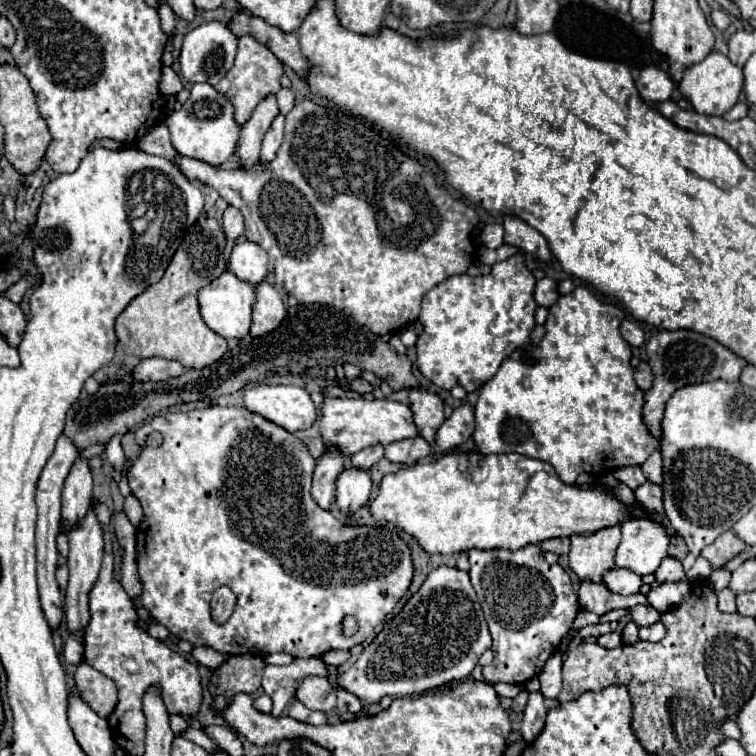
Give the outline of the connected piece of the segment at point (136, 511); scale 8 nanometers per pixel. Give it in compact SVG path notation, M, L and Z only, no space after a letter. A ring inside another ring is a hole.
M128 496L126 498L126 502L124 502L124 512L126 512L126 516L128 516L128 520L134 524L134 526L138 526L140 524L140 520L142 520L142 516L144 516L144 512L142 512L142 506L140 506L140 502L138 502L138 498L136 496Z

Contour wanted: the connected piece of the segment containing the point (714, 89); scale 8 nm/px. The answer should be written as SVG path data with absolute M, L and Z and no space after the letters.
M710 52L702 62L690 66L684 72L684 78L678 84L678 90L682 92L682 96L692 104L692 108L698 114L722 116L722 114L726 114L738 102L738 96L742 92L742 84L744 84L742 68L734 66L728 60L728 56L724 56L720 52Z

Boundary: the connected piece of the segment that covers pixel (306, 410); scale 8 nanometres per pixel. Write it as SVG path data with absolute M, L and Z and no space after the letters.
M250 384L244 388L244 406L288 432L306 430L316 422L312 398L298 386Z

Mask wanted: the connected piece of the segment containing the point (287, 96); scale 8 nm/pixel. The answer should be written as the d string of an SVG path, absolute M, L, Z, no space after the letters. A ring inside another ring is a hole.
M282 88L282 90L276 94L276 100L278 100L280 112L282 112L284 116L294 108L294 92L288 90L288 88Z

